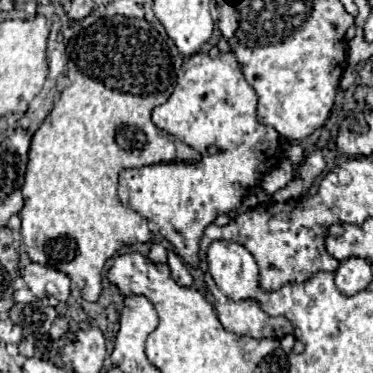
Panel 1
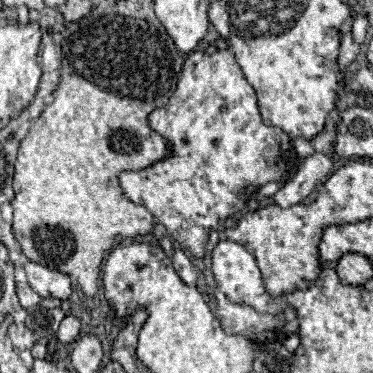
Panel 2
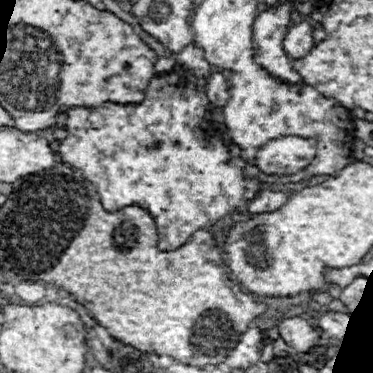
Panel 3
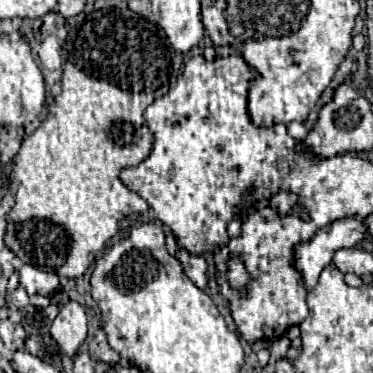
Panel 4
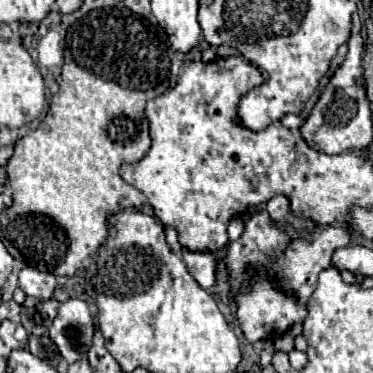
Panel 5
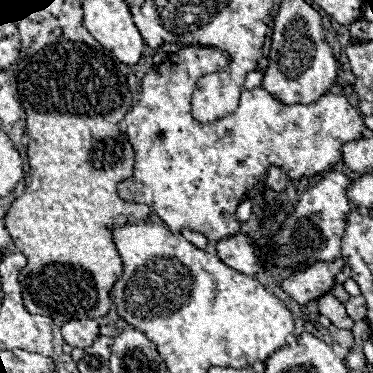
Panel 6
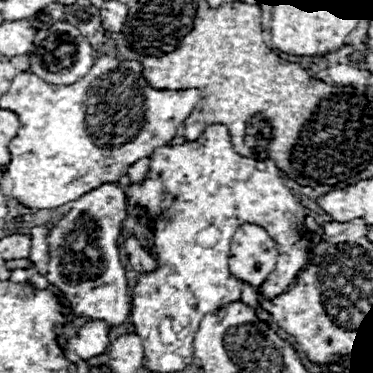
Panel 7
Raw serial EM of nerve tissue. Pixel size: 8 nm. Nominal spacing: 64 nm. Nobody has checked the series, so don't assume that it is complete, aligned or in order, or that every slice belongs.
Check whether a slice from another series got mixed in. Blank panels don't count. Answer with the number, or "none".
none

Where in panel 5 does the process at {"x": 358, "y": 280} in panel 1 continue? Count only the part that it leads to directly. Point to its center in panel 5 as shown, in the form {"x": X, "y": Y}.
{"x": 357, "y": 259}

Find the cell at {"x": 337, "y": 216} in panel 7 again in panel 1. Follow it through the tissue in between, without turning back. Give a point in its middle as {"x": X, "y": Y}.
{"x": 183, "y": 5}

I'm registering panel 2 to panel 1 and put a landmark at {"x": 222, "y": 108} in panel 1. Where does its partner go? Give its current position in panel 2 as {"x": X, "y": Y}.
{"x": 223, "y": 108}

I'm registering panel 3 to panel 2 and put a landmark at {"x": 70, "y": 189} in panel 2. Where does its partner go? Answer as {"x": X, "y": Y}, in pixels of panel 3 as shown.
{"x": 166, "y": 297}

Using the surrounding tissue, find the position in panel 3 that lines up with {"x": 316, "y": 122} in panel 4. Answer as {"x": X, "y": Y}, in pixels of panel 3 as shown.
{"x": 151, "y": 46}

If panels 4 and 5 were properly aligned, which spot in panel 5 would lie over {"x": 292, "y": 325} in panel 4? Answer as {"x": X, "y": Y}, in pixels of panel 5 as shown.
{"x": 292, "y": 325}

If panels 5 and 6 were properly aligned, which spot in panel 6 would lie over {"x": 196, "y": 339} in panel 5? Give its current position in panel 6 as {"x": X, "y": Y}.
{"x": 251, "y": 325}

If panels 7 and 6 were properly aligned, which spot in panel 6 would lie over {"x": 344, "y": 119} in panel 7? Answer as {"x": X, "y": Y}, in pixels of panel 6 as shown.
{"x": 46, "y": 83}

